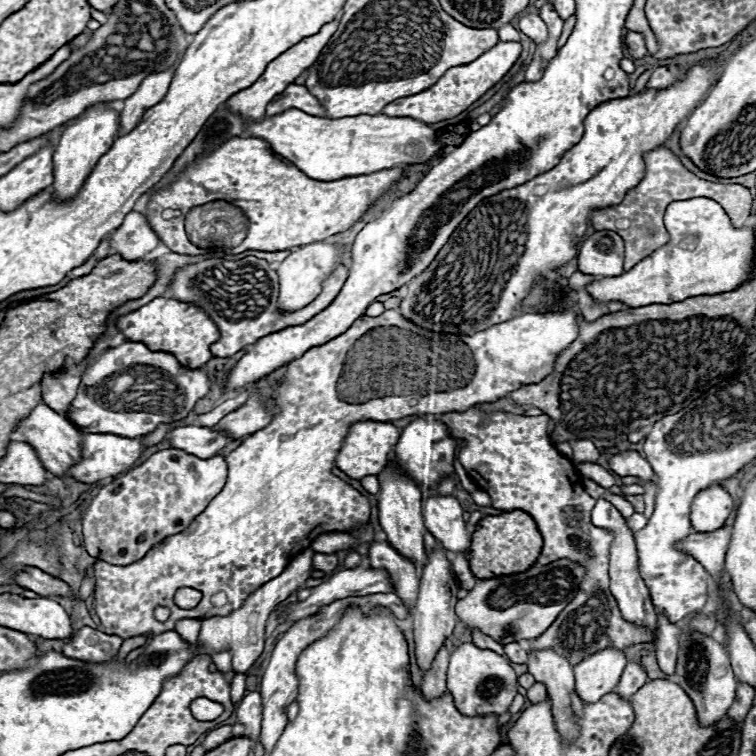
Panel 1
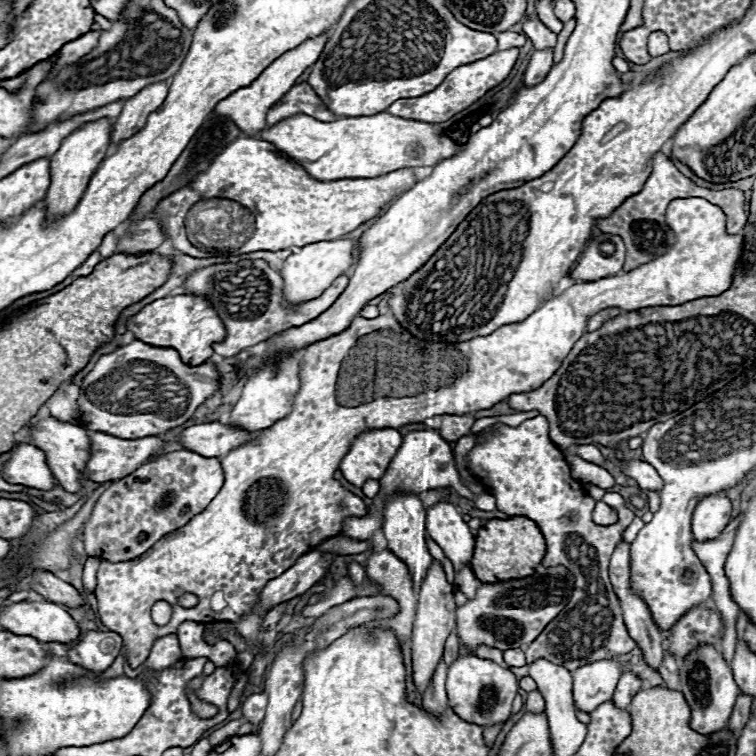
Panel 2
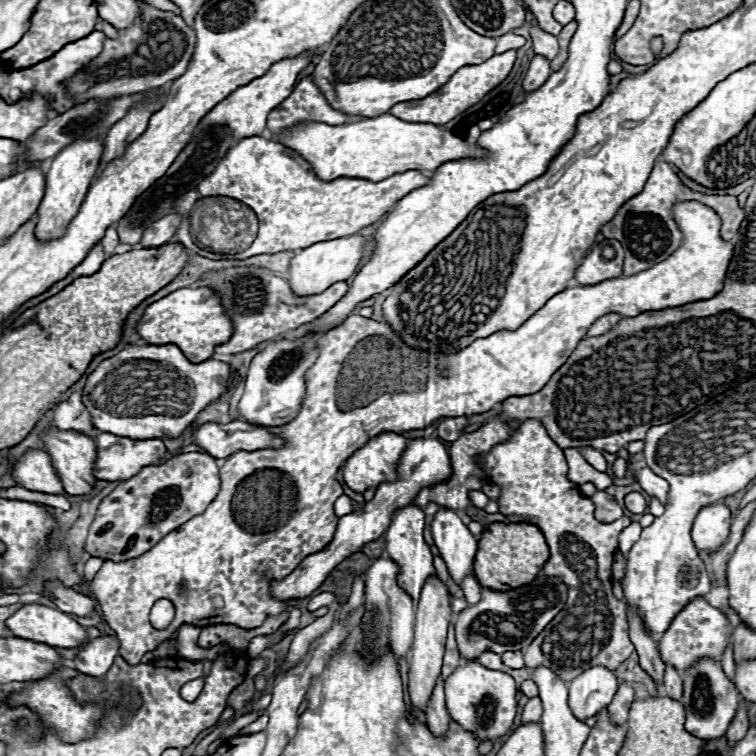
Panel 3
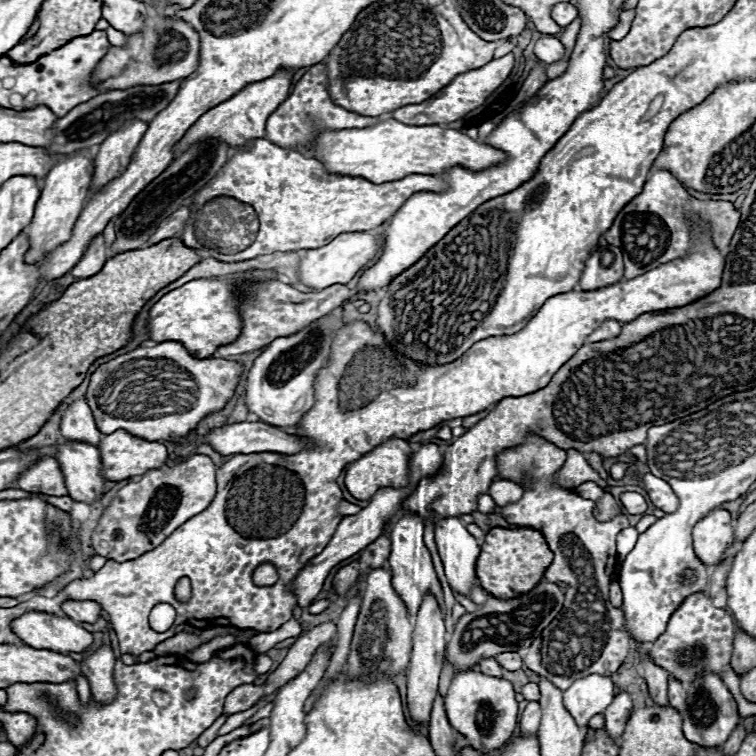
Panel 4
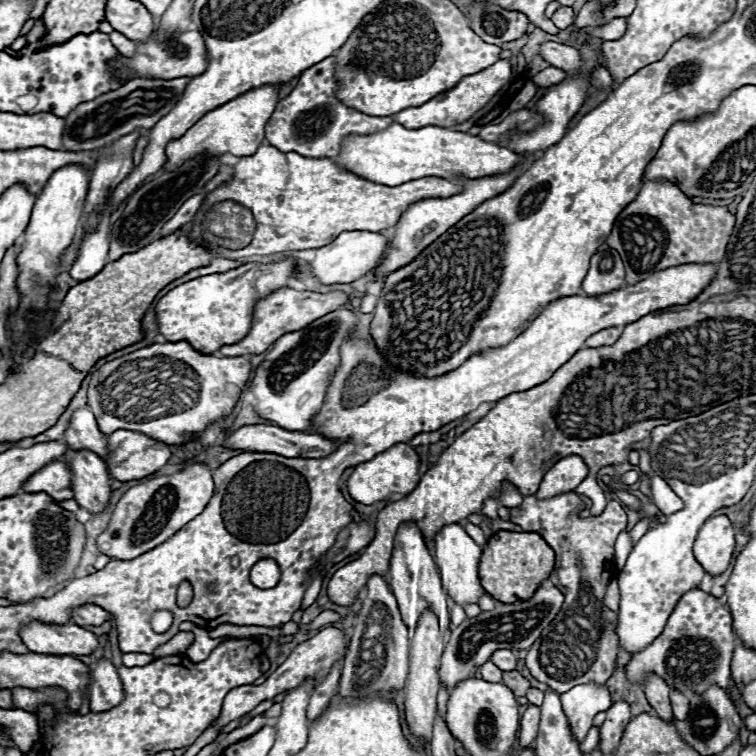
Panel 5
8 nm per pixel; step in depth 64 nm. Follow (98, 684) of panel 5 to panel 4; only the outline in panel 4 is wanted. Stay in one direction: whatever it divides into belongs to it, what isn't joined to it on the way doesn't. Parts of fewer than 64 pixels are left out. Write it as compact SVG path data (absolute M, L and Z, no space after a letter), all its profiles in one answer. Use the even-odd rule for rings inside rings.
M98 648L96 652L90 652L84 662L80 662L84 676L90 682L92 696L98 704L110 704L114 702L118 690L114 682L114 654L112 648Z

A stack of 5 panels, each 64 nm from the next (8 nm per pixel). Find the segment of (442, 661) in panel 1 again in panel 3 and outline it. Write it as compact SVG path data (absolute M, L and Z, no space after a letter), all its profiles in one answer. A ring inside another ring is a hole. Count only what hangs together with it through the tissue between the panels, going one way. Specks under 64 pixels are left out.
M438 678L438 684L430 696L430 702L426 708L426 724L436 738L444 736L448 732L450 716L448 716L446 704L444 704L444 682L442 682L442 678Z

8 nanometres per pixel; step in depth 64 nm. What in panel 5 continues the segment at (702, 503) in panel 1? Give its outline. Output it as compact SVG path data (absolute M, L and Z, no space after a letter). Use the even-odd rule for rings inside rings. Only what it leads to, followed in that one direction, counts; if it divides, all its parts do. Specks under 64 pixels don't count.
M714 516L704 522L694 542L694 556L710 576L726 572L734 554L734 530L728 516Z

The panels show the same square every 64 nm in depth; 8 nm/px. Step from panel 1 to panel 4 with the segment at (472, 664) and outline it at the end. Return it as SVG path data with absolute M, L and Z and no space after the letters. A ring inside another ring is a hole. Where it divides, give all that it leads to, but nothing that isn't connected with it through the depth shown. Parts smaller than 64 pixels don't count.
M466 670L452 678L446 696L446 716L450 726L462 734L468 744L482 752L490 754L494 750L502 750L510 738L514 736L514 728L518 722L518 702L512 684L504 678L490 678L478 670Z

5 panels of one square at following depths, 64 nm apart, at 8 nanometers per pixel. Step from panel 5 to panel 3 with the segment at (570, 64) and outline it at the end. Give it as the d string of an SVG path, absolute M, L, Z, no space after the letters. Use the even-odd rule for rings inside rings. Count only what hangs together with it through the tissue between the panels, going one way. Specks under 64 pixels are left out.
M532 26L532 28L530 28L530 34L532 34L532 40L534 40L534 46L532 46L532 48L534 48L536 54L540 54L540 56L544 56L544 58L548 58L548 60L554 60L554 58L558 56L560 46L558 46L556 36L546 34L546 32L540 30L538 26Z

